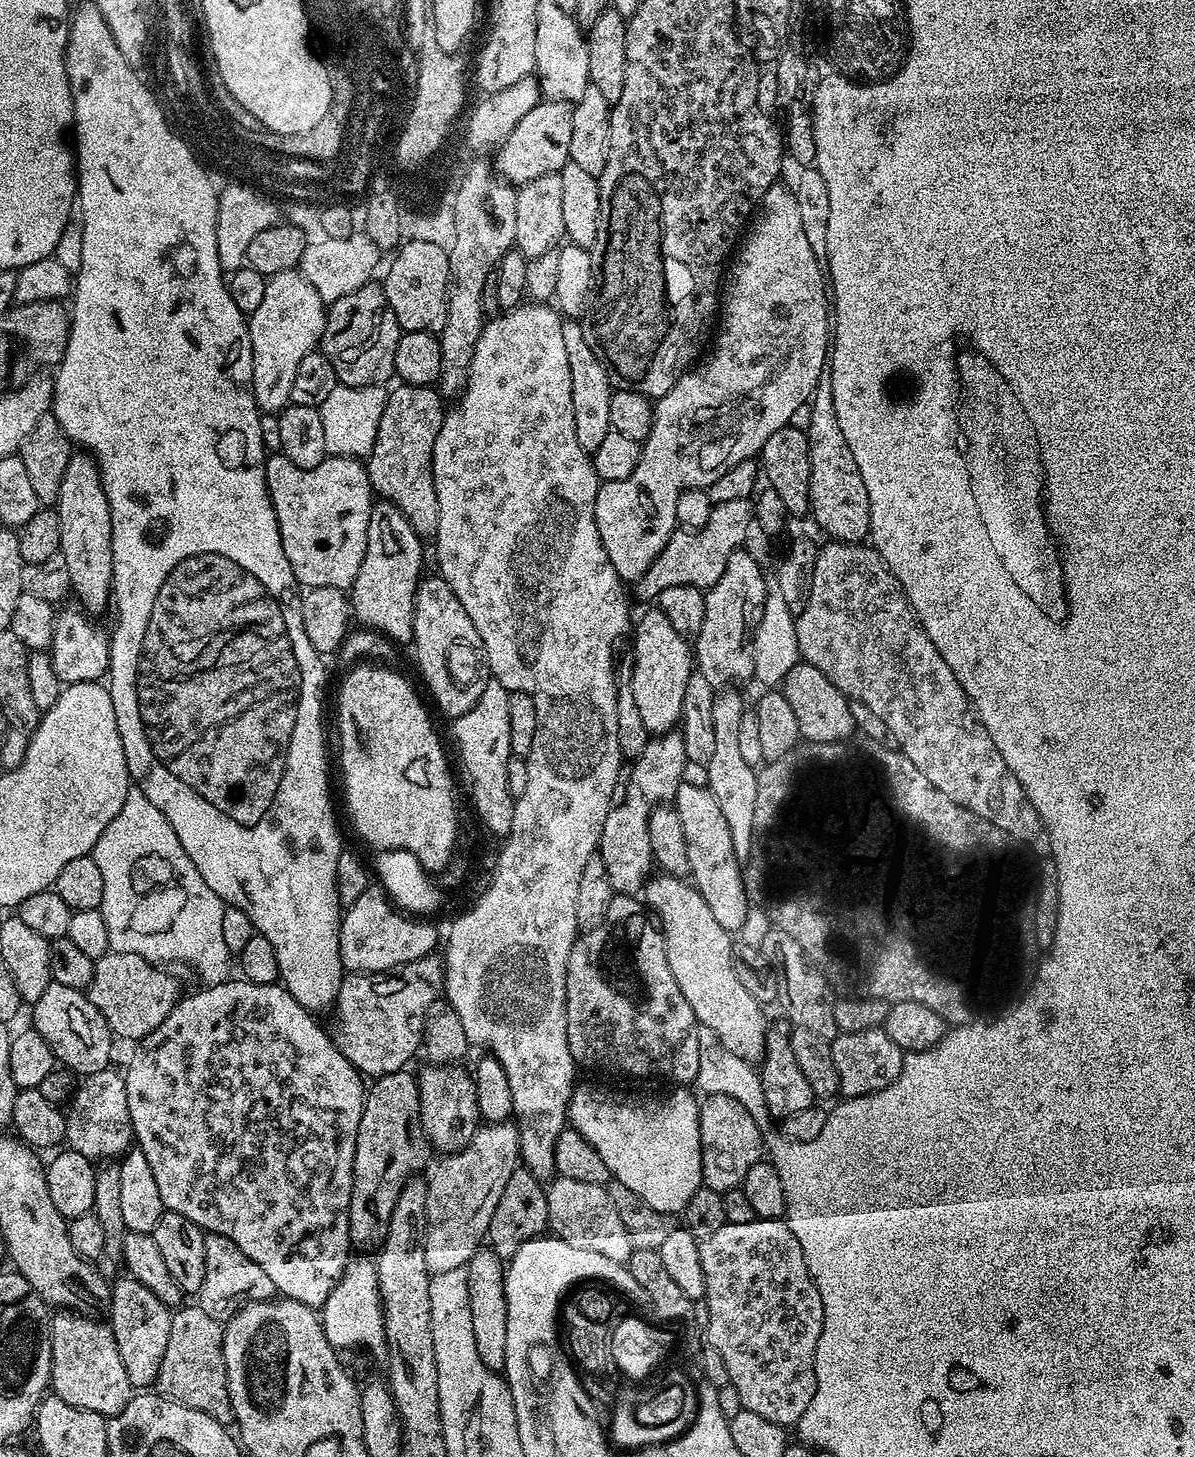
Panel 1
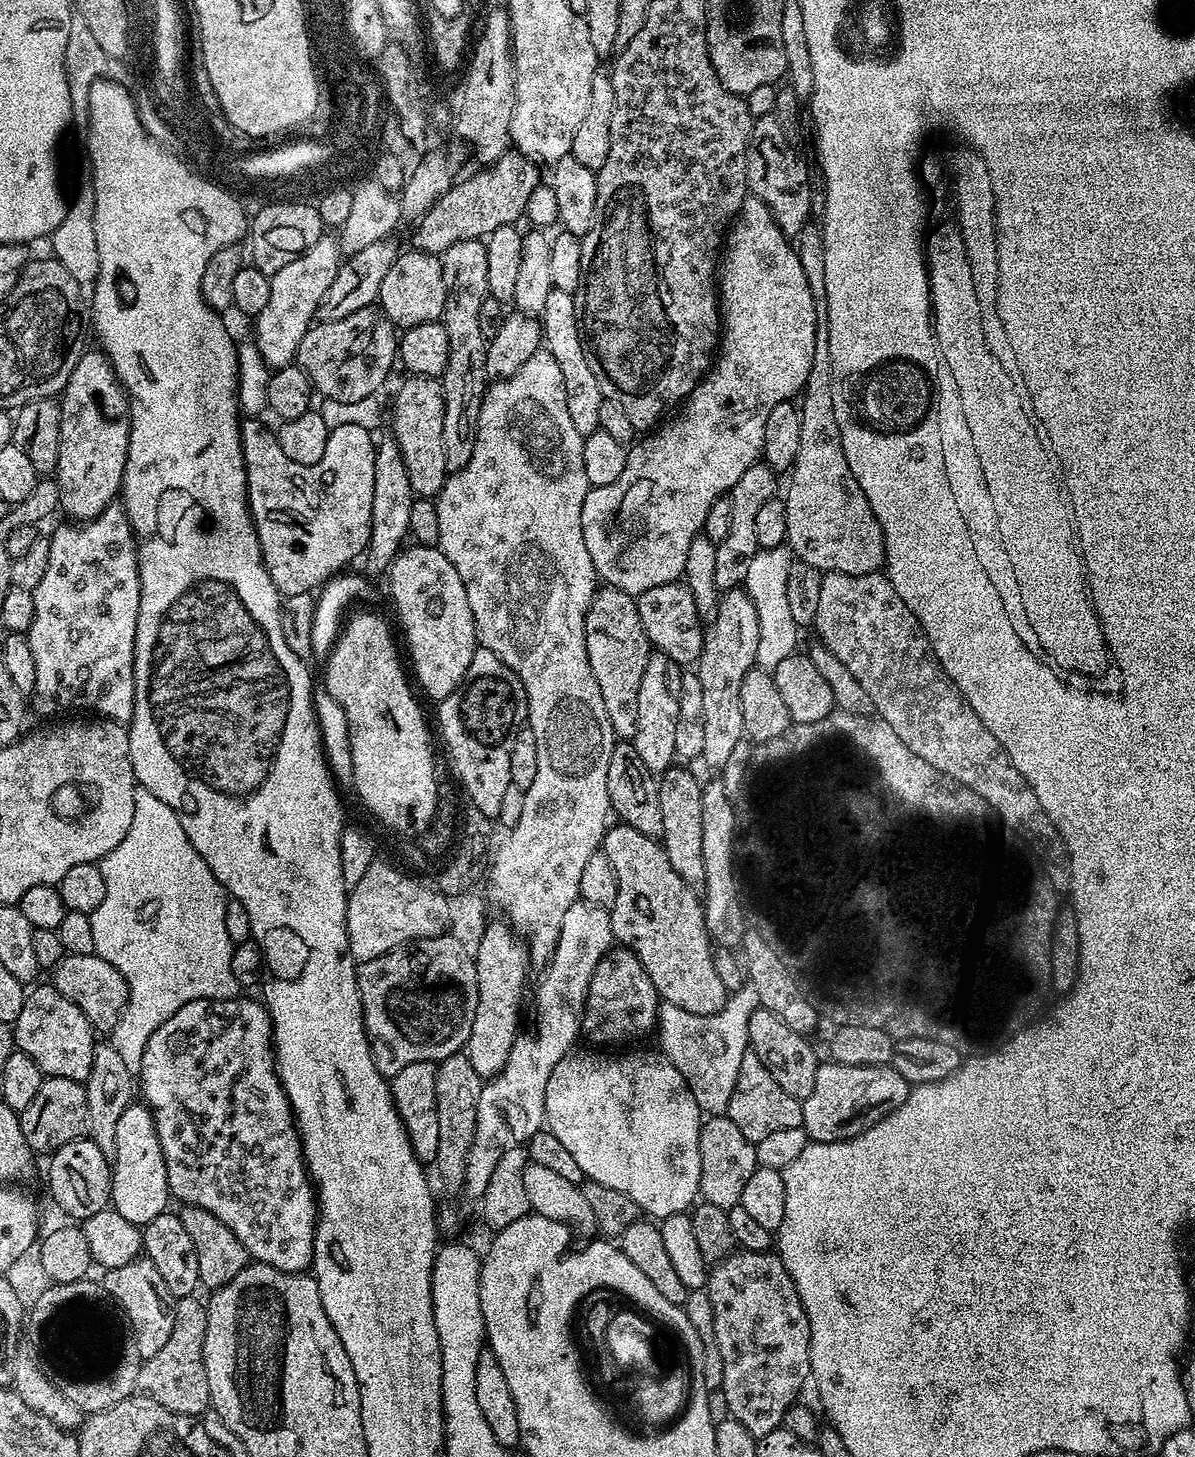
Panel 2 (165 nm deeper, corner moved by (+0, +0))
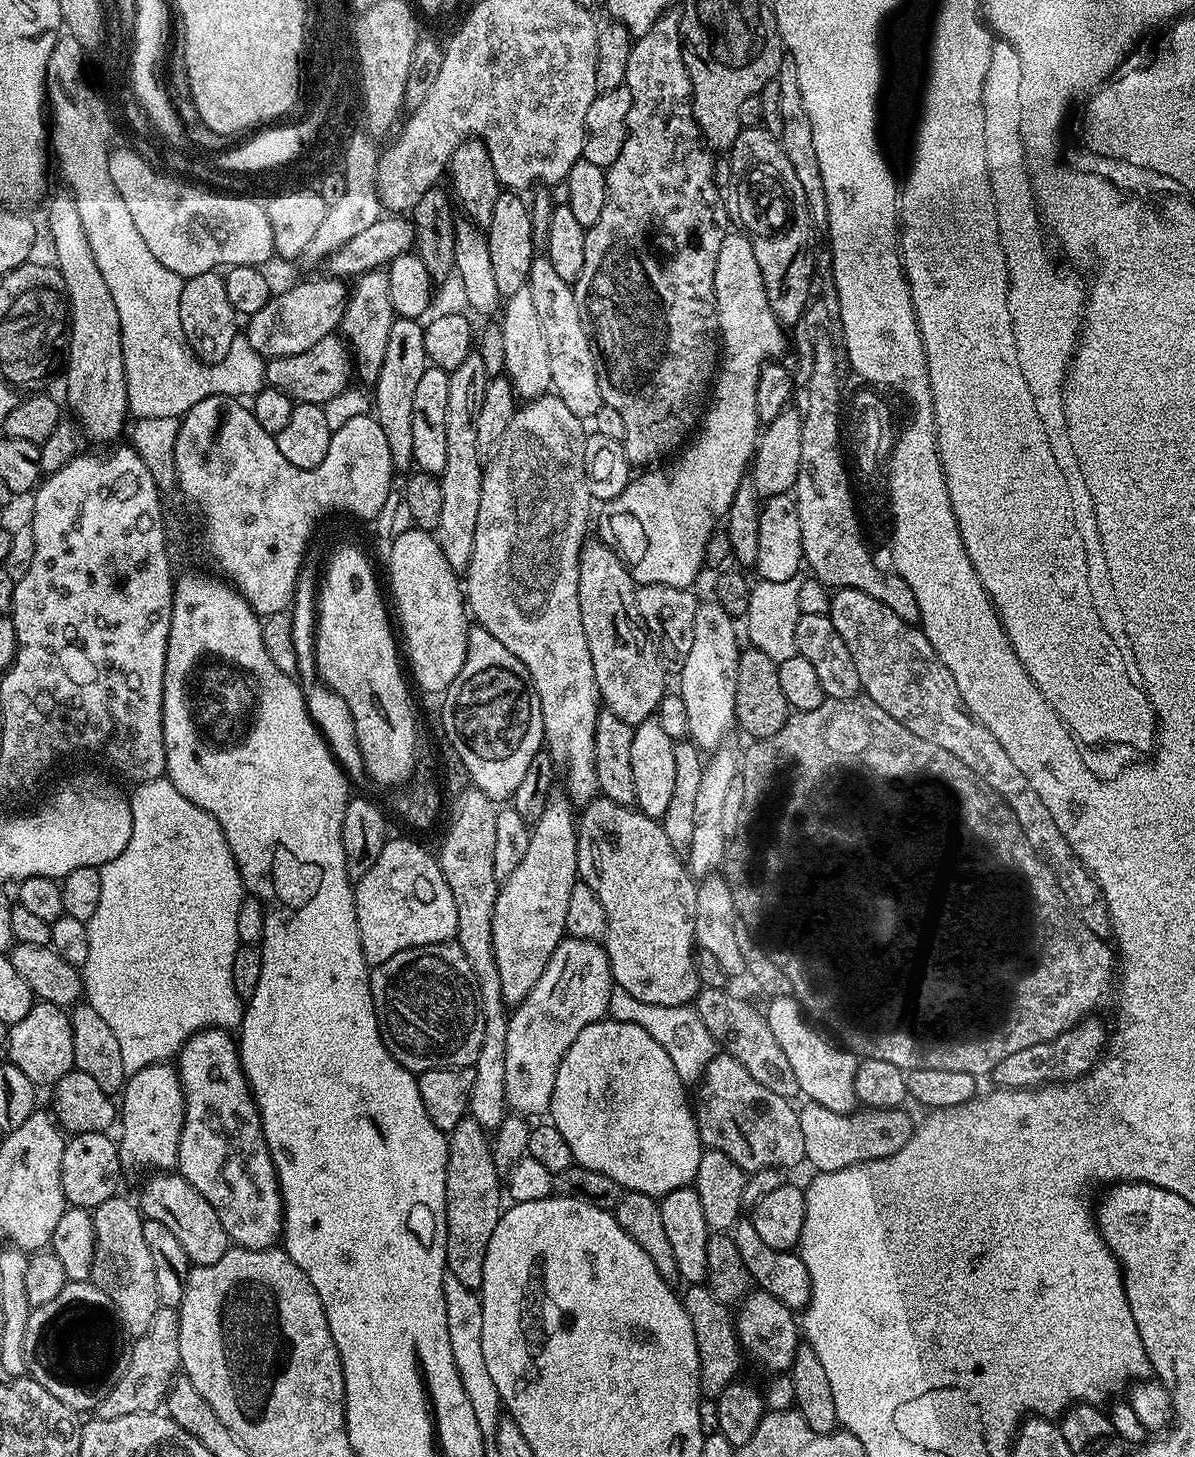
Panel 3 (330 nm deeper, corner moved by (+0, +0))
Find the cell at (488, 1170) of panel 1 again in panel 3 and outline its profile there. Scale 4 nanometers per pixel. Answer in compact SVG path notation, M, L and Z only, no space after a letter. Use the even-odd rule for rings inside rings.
M573 936L561 940L554 954L550 954L550 962L546 962L546 970L542 970L542 978L538 978L534 990L526 994L521 1004L515 1005L508 1017L504 1099L513 1113L533 1118L551 1109L560 1057L566 1054L586 1025L608 1016L613 987L603 943Z

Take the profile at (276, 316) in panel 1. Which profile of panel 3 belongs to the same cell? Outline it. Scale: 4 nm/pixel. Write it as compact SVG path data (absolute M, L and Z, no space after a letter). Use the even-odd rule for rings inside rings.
M349 135L343 151L342 171L346 178L346 194L342 194L342 199L333 204L327 205L324 210L322 223L319 224L314 238L310 241L310 246L306 246L302 257L303 263L316 264L327 261L334 250L346 246L350 238L362 234L373 222L378 222L382 215L382 205L380 195L376 189L376 179L378 178L378 162L380 152L376 144L368 136Z

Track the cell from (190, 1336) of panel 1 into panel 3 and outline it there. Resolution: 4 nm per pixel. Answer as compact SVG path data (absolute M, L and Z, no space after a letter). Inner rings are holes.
M160 1307L156 1311L150 1330L146 1330L146 1334L135 1337L122 1378L118 1378L114 1390L110 1390L110 1394L106 1394L104 1401L94 1409L99 1419L126 1418L126 1414L154 1412L165 1403L168 1390L181 1371L178 1346L179 1321L180 1314L175 1308Z

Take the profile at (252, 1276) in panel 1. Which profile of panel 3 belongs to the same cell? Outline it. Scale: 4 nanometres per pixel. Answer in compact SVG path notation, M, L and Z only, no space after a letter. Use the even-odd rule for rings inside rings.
M164 1170L159 1174L152 1174L144 1184L144 1193L138 1199L138 1207L147 1219L162 1222L162 1226L167 1226L174 1238L178 1238L178 1243L182 1250L186 1250L189 1261L193 1265L201 1264L210 1266L210 1262L218 1262L222 1254L230 1246L230 1241L226 1230L222 1226L222 1221L218 1219L218 1214L214 1214L214 1206L186 1182L186 1178L172 1170Z

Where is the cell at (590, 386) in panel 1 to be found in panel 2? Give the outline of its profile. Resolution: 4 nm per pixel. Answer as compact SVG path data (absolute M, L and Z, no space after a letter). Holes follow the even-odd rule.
M552 287L538 319L542 325L543 347L558 362L558 370L562 370L562 382L566 382L566 410L570 410L574 430L578 430L583 437L591 432L599 432L598 414L605 399L598 386L598 378L594 378L590 370L590 362L586 362L584 338L578 323L577 297L571 292Z

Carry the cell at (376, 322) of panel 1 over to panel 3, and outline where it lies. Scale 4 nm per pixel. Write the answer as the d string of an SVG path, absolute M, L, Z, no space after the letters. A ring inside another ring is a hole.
M333 334L322 338L322 342L314 342L314 346L310 346L310 350L302 350L302 354L271 357L265 363L264 378L267 387L288 393L293 401L323 406L353 383L354 361L347 343Z

